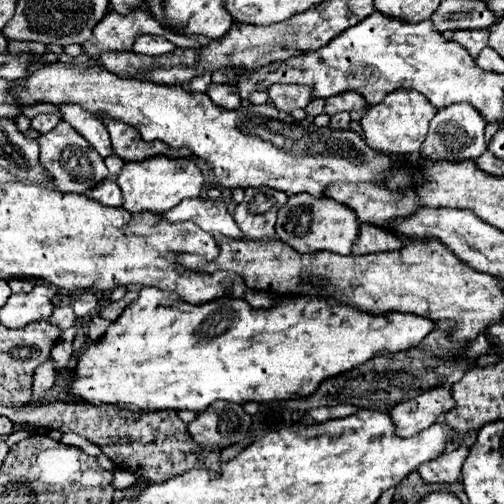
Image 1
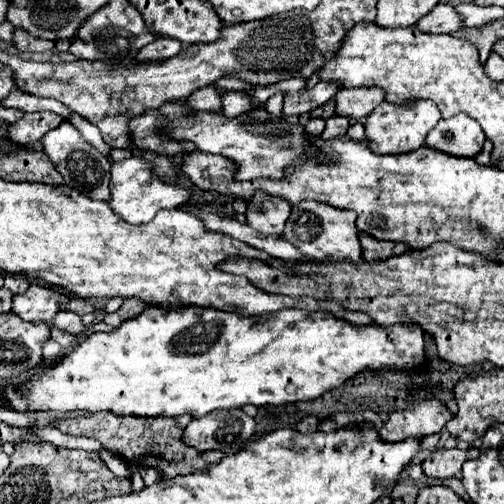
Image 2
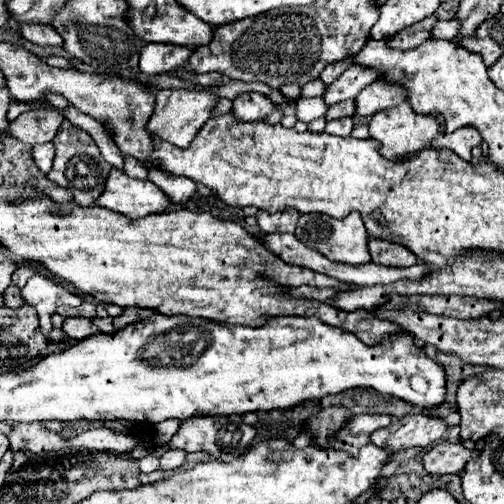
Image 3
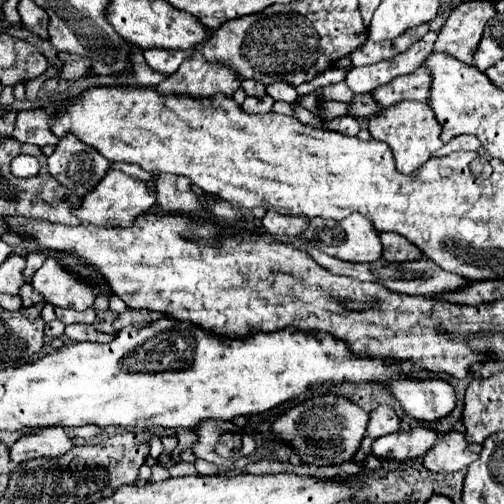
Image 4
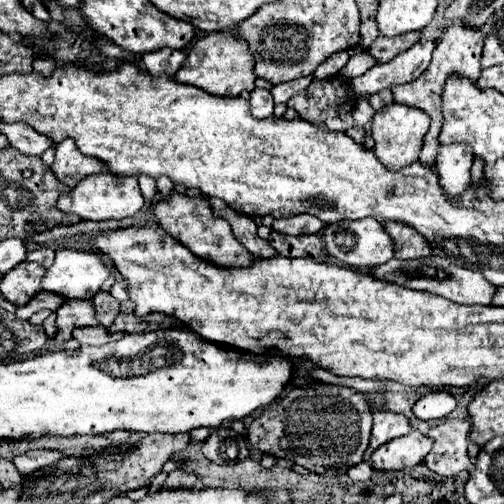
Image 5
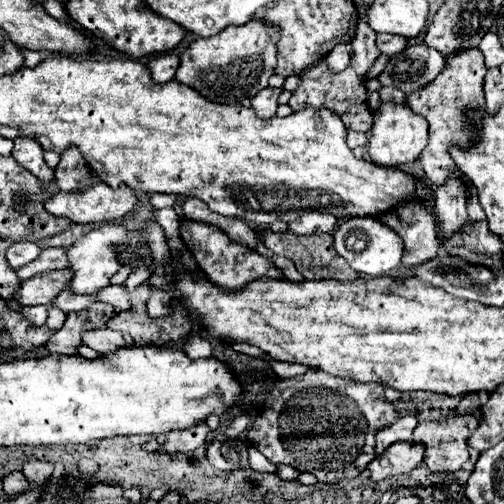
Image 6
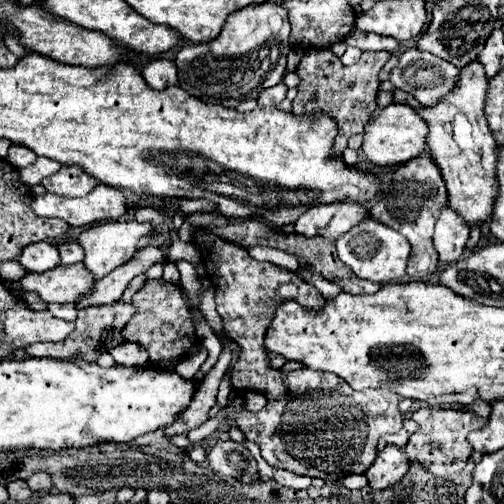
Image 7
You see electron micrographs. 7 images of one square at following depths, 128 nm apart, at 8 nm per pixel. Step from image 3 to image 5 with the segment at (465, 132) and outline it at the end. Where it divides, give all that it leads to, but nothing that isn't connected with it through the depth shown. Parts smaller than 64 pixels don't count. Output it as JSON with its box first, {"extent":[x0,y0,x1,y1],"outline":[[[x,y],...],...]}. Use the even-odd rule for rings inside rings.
{"extent":[436,144,474,200],"outline":[[[468,144],[440,146],[436,172],[438,172],[438,180],[440,180],[448,200],[454,200],[464,190],[468,190],[472,162],[474,162],[474,156],[472,156],[472,148],[468,148]]]}

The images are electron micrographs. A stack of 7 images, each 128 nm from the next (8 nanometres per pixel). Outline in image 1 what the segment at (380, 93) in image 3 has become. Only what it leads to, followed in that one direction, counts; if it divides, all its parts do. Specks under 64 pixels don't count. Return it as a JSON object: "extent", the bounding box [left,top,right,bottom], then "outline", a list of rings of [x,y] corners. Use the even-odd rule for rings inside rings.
{"extent":[326,92,370,116],"outline":[[[342,92],[336,96],[330,96],[326,100],[326,114],[334,116],[338,112],[366,112],[370,108],[370,104],[364,100],[362,94],[358,92]]]}

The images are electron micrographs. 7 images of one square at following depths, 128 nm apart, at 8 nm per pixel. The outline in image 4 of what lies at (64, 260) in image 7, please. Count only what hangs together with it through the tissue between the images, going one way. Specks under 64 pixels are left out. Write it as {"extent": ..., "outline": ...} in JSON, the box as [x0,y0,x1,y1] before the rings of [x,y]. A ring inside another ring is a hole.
{"extent":[26,252,46,280],"outline":[[[32,252],[32,254],[26,256],[26,260],[28,260],[28,266],[26,266],[26,280],[30,280],[30,278],[36,274],[36,270],[44,264],[46,254],[44,254],[44,252]]]}

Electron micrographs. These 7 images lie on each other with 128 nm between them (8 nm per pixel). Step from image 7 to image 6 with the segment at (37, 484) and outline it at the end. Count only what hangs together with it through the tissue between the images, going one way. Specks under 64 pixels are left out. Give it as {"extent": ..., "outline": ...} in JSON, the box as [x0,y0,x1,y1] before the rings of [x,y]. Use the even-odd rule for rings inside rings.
{"extent":[22,460,54,484],"outline":[[[30,460],[30,462],[24,464],[22,472],[24,472],[24,476],[26,476],[28,482],[32,482],[32,484],[44,484],[52,476],[52,472],[54,472],[54,464],[42,462],[42,460]]]}

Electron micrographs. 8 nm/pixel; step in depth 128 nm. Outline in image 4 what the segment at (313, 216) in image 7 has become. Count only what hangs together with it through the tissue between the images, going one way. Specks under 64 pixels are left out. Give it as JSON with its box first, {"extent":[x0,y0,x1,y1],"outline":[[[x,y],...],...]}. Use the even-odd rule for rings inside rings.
{"extent":[262,212,308,236],"outline":[[[266,212],[262,226],[272,236],[300,236],[308,228],[308,218],[304,216],[282,216],[278,212]]]}

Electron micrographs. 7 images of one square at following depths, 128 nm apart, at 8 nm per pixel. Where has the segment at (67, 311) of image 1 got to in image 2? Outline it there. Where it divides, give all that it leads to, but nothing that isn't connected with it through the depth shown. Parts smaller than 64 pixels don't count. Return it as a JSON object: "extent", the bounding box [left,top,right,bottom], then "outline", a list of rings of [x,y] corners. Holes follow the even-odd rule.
{"extent":[54,312,86,336],"outline":[[[58,312],[54,316],[54,326],[58,326],[60,330],[70,332],[74,336],[80,336],[86,330],[86,326],[82,324],[82,318],[78,314],[74,314],[74,312]]]}

